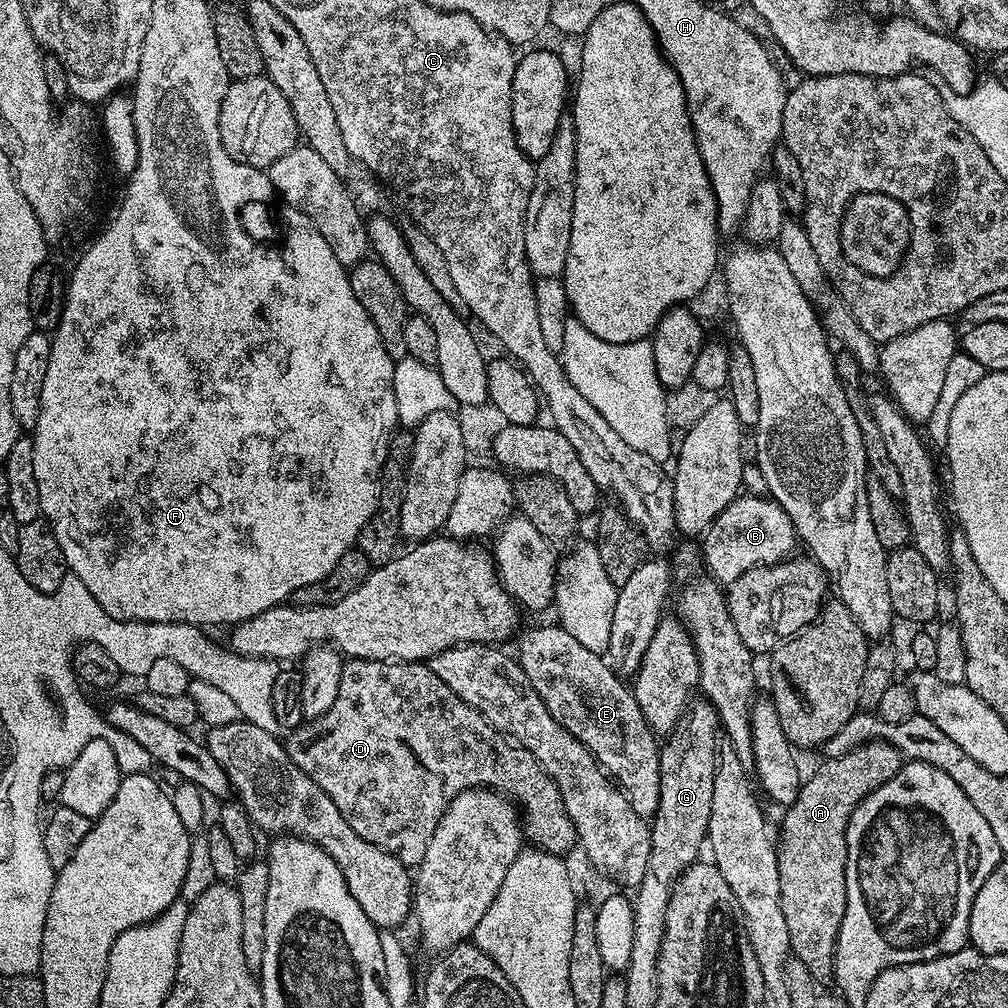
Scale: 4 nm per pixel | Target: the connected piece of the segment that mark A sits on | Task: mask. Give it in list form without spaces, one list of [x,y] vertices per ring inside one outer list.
[[[872,740],[870,743],[858,746],[846,754],[825,759],[823,762],[825,764],[822,765],[809,780],[807,777],[807,779],[801,783],[800,792],[796,796],[796,801],[783,809],[784,821],[780,824],[780,840],[778,836],[778,847],[776,850],[778,882],[780,883],[780,901],[782,902],[782,915],[786,918],[786,930],[790,930],[791,955],[795,957],[799,963],[806,966],[809,977],[816,982],[827,981],[829,977],[832,976],[832,964],[836,961],[836,939],[838,938],[838,930],[842,924],[842,914],[846,908],[846,854],[848,853],[848,847],[846,846],[846,834],[844,832],[848,828],[848,819],[853,810],[856,809],[856,806],[863,802],[875,788],[882,786],[886,782],[890,782],[900,773],[902,757],[897,748],[892,744],[887,744],[884,740]]]

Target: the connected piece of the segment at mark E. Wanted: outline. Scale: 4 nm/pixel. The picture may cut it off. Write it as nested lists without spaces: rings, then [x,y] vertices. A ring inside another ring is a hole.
[[[528,628],[523,632],[524,629],[518,636],[518,663],[526,678],[530,678],[530,686],[538,690],[546,710],[587,746],[600,767],[614,778],[626,802],[634,806],[634,814],[655,816],[660,797],[658,740],[648,727],[631,687],[612,672],[601,653],[586,650],[564,628]]]

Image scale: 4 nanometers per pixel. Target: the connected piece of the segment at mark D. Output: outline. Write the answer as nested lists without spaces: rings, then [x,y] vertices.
[[[349,659],[345,663],[342,678],[338,682],[338,698],[334,698],[334,706],[330,706],[330,710],[326,710],[326,714],[321,720],[311,721],[307,726],[295,729],[289,736],[292,737],[286,740],[286,747],[290,758],[310,778],[314,778],[314,782],[318,782],[318,786],[322,786],[322,790],[328,795],[330,802],[334,802],[334,806],[338,806],[342,818],[346,818],[346,822],[350,822],[350,830],[354,830],[354,834],[358,834],[358,838],[366,838],[366,842],[374,842],[374,846],[394,854],[394,858],[398,858],[398,862],[403,864],[420,865],[426,854],[426,846],[430,846],[430,838],[434,838],[434,830],[438,830],[438,822],[442,822],[442,814],[446,814],[450,802],[454,802],[454,798],[458,798],[458,794],[471,788],[490,788],[493,792],[511,798],[522,813],[522,836],[529,845],[542,848],[546,852],[553,852],[555,856],[559,857],[563,857],[564,852],[570,851],[572,847],[574,849],[577,847],[576,827],[573,826],[566,814],[562,794],[558,794],[558,786],[552,781],[550,774],[546,774],[546,770],[542,770],[542,766],[536,761],[534,754],[530,754],[526,749],[509,740],[507,736],[497,732],[495,726],[482,713],[471,708],[466,702],[462,702],[462,698],[458,698],[458,694],[454,694],[454,690],[450,690],[450,686],[446,686],[446,682],[442,682],[442,678],[438,678],[438,674],[434,674],[427,663]]]

